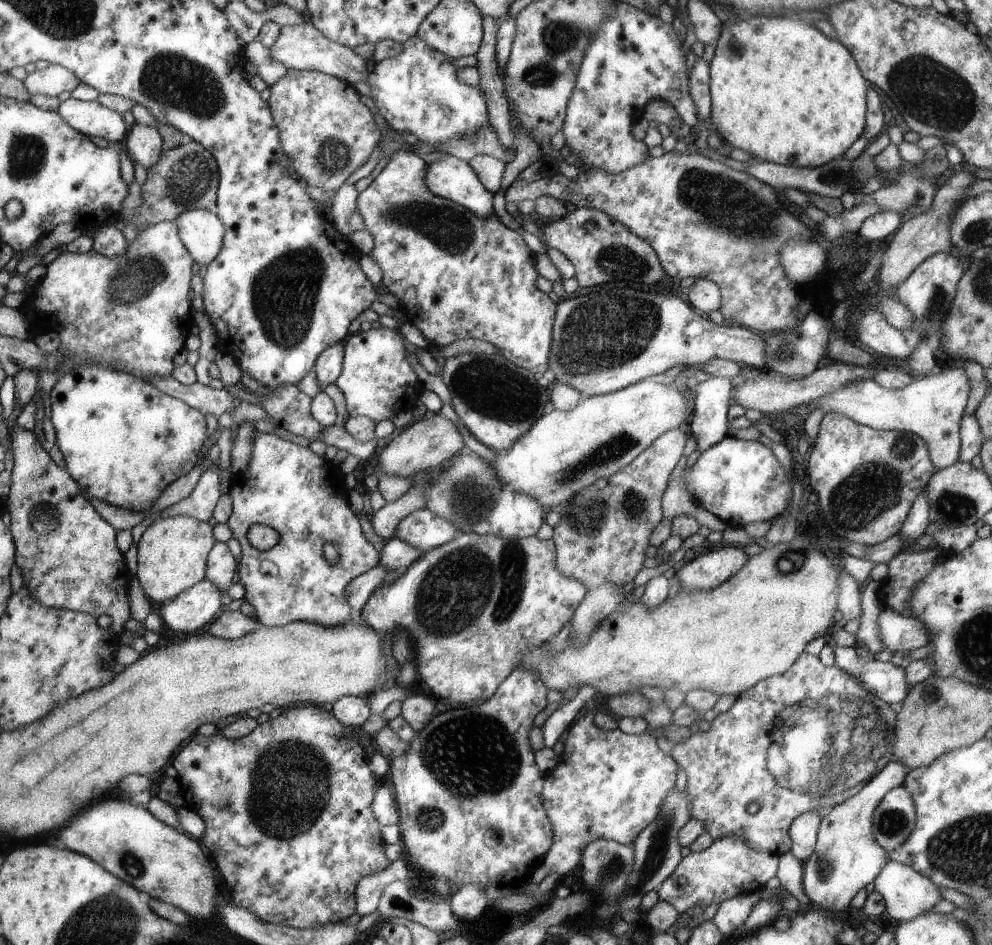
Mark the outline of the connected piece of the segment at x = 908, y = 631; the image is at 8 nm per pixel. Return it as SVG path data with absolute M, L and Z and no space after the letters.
M886 608L879 614L877 625L882 643L881 651L896 654L900 651L911 651L924 647L930 642L926 624L914 617L902 616L894 608Z

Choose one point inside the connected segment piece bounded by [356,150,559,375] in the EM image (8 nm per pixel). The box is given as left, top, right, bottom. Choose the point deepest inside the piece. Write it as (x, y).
(458, 276)

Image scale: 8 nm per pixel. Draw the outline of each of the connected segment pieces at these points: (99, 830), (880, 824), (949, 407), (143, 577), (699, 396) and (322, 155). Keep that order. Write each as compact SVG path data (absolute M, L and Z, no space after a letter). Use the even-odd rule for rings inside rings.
M110 798L86 808L66 830L60 832L60 840L66 842L72 850L88 854L109 872L120 876L139 891L148 892L148 896L180 908L194 919L208 918L216 910L216 870L208 862L202 846L196 840L188 838L184 831L178 832L176 828L154 817L146 808L138 808L127 799Z
M904 785L896 786L880 800L874 815L874 836L886 852L892 852L904 844L915 831L915 800Z
M948 364L948 366L938 368L932 375L916 379L915 382L904 386L901 390L887 390L872 379L858 380L858 382L846 384L843 388L836 388L830 394L824 394L820 398L810 400L804 405L810 409L810 412L812 410L822 410L824 414L830 412L844 414L844 416L850 417L851 420L858 422L858 424L874 428L875 430L910 432L923 437L931 450L931 460L935 465L935 469L940 470L959 461L959 455L962 451L962 438L959 436L959 432L962 429L962 421L965 416L964 409L969 398L970 378L966 368Z
M168 516L150 524L138 542L137 577L145 595L164 605L175 596L206 579L207 559L214 550L214 536L209 522L190 516Z
M690 376L681 381L684 387L695 392L692 433L701 453L729 435L727 413L733 379L728 376L712 376L706 381L698 382Z
M290 69L269 87L272 93L268 105L279 128L279 140L282 142L284 153L291 161L292 170L302 180L307 181L309 186L321 188L324 192L338 190L348 180L348 176L371 159L382 132L372 112L360 100L358 91L354 90L353 86L319 71Z

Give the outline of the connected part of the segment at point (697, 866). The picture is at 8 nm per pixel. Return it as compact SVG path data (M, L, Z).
M724 836L700 852L691 852L680 860L676 869L654 890L660 901L668 902L679 914L692 908L719 904L744 892L763 889L766 882L776 877L779 856L770 852L756 852L740 836Z

